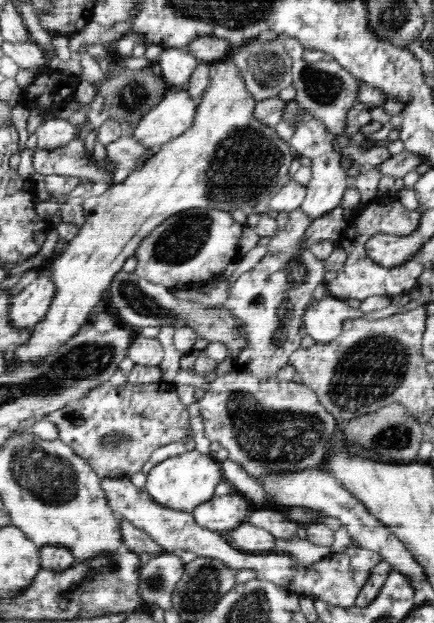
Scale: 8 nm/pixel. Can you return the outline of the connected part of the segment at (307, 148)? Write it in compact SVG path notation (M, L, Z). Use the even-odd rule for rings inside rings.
M311 116L311 118L299 118L299 122L295 124L295 134L289 141L291 147L311 166L312 178L306 185L306 195L300 208L312 221L335 210L345 194L347 170L341 165L342 154L333 147L335 138L317 118Z

